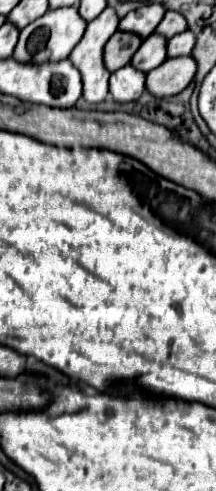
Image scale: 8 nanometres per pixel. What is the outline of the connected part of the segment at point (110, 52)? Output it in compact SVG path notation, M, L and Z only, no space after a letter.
M116 32L106 48L104 48L104 64L110 72L116 72L118 68L130 64L134 52L140 48L142 44L142 38L136 36L136 34L130 34L130 32Z

